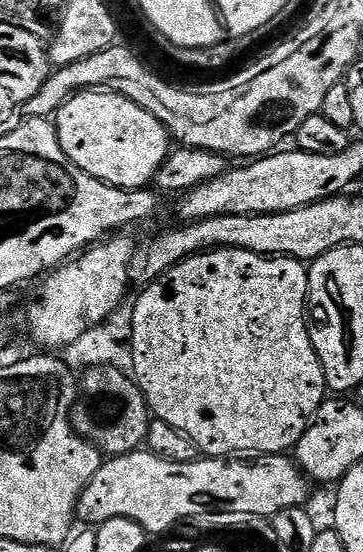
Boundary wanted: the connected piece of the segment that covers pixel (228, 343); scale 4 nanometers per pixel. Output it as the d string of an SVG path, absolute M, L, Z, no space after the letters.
M212 249L209 253L198 253L181 261L160 277L155 277L150 285L132 305L132 376L140 392L144 395L146 405L157 420L184 431L192 443L196 443L199 454L210 459L230 459L235 455L269 455L285 454L297 446L310 422L314 420L322 402L327 400L328 390L326 376L320 359L312 347L310 327L308 324L308 294L310 292L310 275L303 262L292 257L266 257L262 253L253 253L243 249Z

